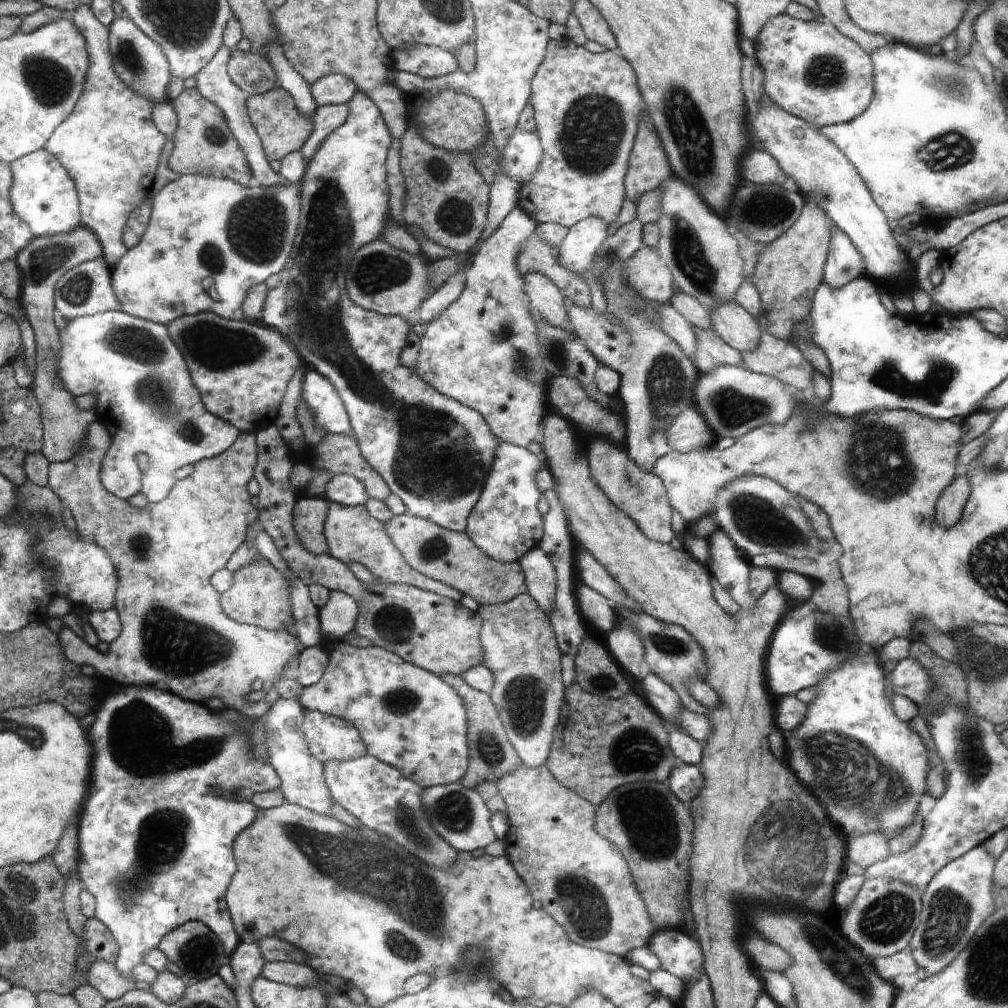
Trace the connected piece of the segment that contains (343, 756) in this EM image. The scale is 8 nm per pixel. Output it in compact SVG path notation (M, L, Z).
M304 708L303 713L301 729L316 760L349 761L368 754L366 742L351 722L317 710Z

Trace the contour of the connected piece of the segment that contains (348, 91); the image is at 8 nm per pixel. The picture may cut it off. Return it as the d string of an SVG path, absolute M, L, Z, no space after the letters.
M329 74L317 81L311 80L310 88L318 107L347 104L358 91L352 79L339 74Z

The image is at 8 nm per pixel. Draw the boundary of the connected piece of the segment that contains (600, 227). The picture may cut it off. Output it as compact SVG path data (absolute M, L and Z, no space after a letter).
M588 217L584 221L578 221L574 226L569 228L565 240L556 250L558 262L566 270L575 272L577 275L586 277L590 270L595 266L595 256L600 250L603 242L608 236L608 225L598 217Z

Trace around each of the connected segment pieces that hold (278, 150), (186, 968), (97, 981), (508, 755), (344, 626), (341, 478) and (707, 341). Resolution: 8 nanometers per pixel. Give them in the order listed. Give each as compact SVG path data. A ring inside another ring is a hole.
M280 86L272 88L262 94L249 95L245 99L247 113L260 137L264 154L269 162L282 160L290 153L301 150L304 141L310 136L313 129L313 116L302 114L292 96Z
M190 922L186 926L174 930L174 934L170 934L170 938L168 936L165 938L161 949L189 976L192 982L212 978L220 974L224 965L233 964L232 956L225 947L225 942L204 922Z
M104 959L97 960L91 966L89 982L108 1002L122 998L134 989L134 982L118 970L117 964Z
M448 673L439 677L453 686L458 694L462 694L462 698L466 698L465 710L470 710L470 774L466 774L466 778L461 778L460 782L465 787L476 790L491 813L501 812L507 816L505 799L500 791L500 778L512 774L522 762L506 734L504 720L489 693L471 687L462 675Z
M329 591L328 602L319 612L322 640L340 639L354 630L360 614L359 604L345 592Z
M340 473L334 475L325 486L324 498L341 505L362 506L369 500L365 483L352 475Z
M694 327L697 336L697 349L692 361L703 373L711 371L716 365L743 366L741 352L728 346L712 329Z

